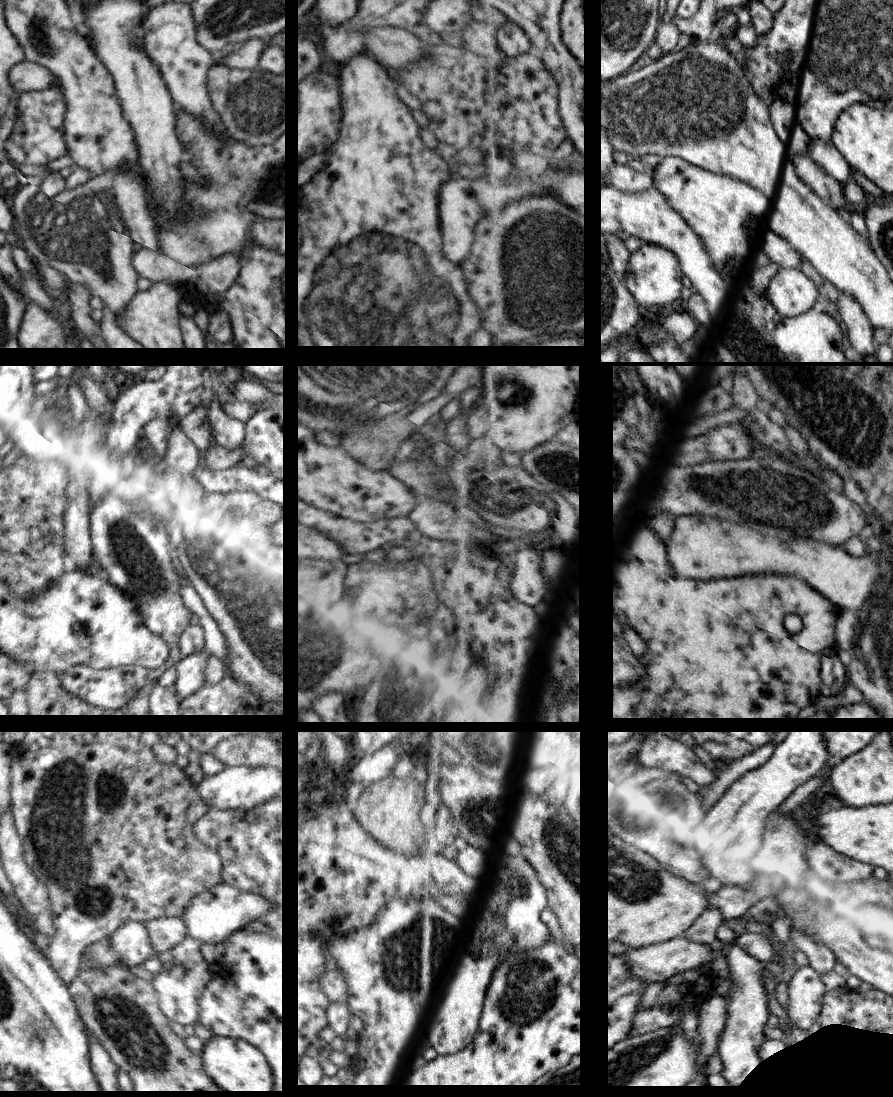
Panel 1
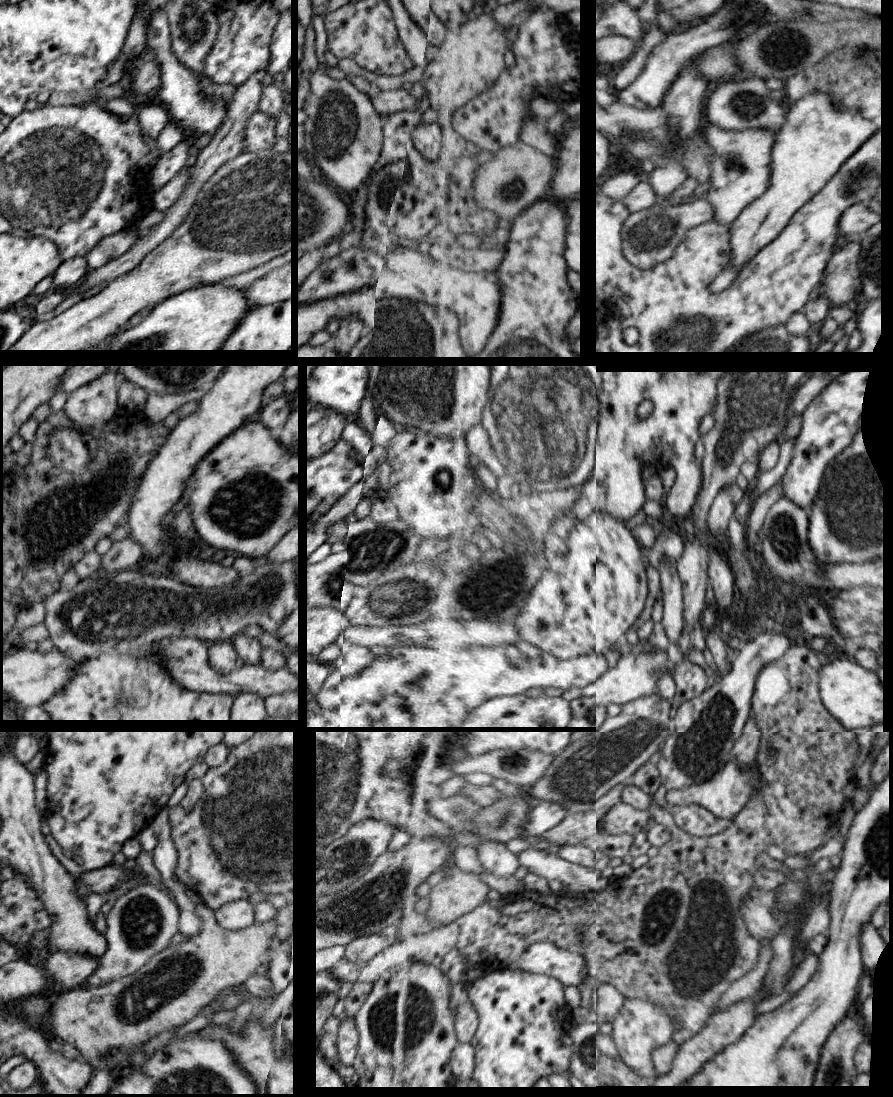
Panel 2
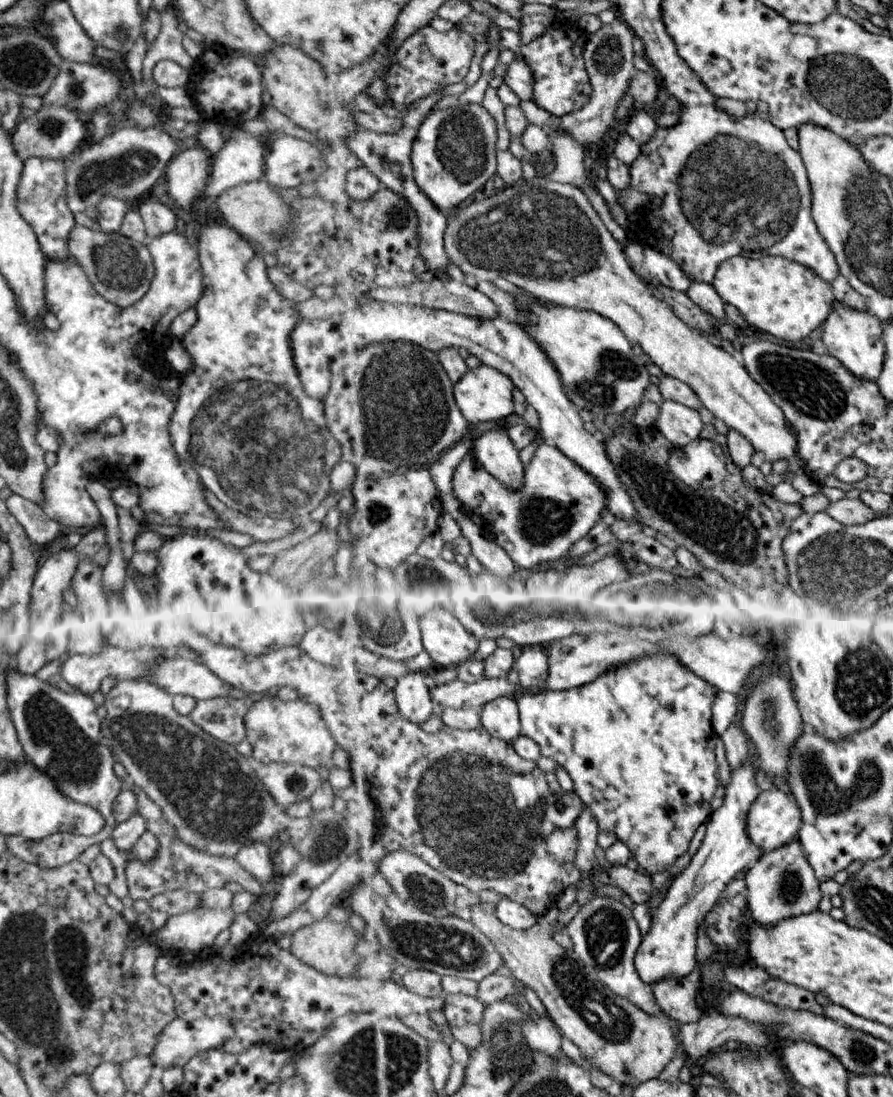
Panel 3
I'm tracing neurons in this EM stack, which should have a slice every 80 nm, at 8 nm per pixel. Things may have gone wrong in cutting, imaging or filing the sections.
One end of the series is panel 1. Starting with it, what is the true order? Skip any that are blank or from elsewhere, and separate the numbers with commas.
1, 3, 2

